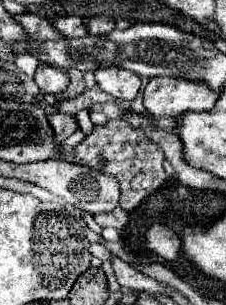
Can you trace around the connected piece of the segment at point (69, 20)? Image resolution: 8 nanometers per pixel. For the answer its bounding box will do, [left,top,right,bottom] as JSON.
[51,17,87,37]

